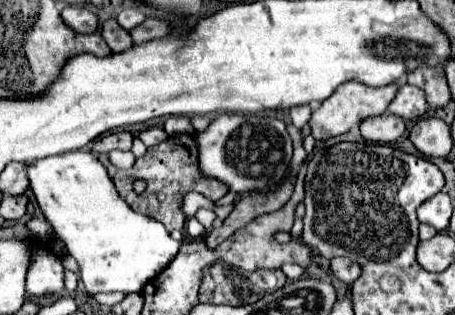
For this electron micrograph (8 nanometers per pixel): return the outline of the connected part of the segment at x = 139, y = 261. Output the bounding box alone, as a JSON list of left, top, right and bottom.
[28,151,180,295]

